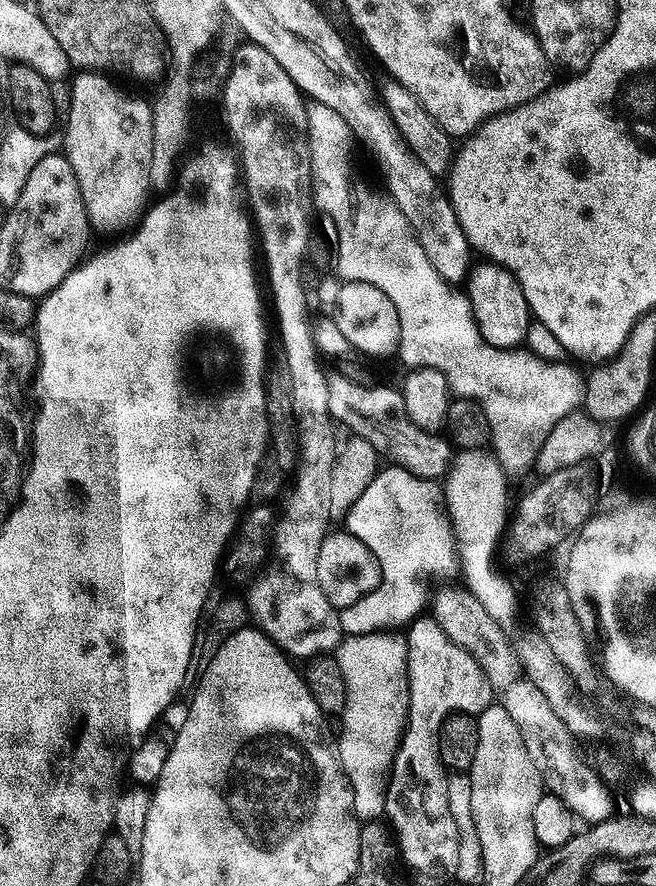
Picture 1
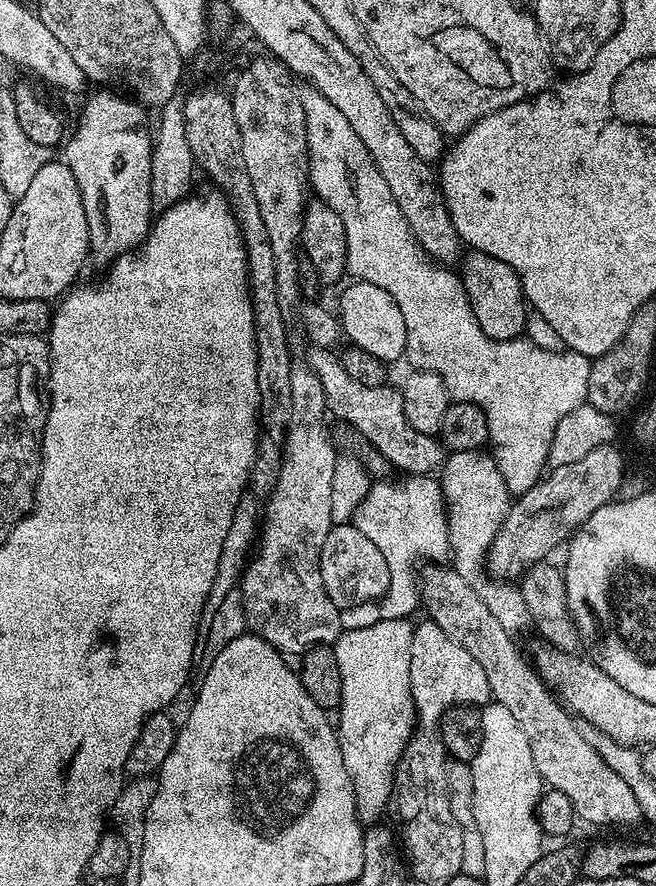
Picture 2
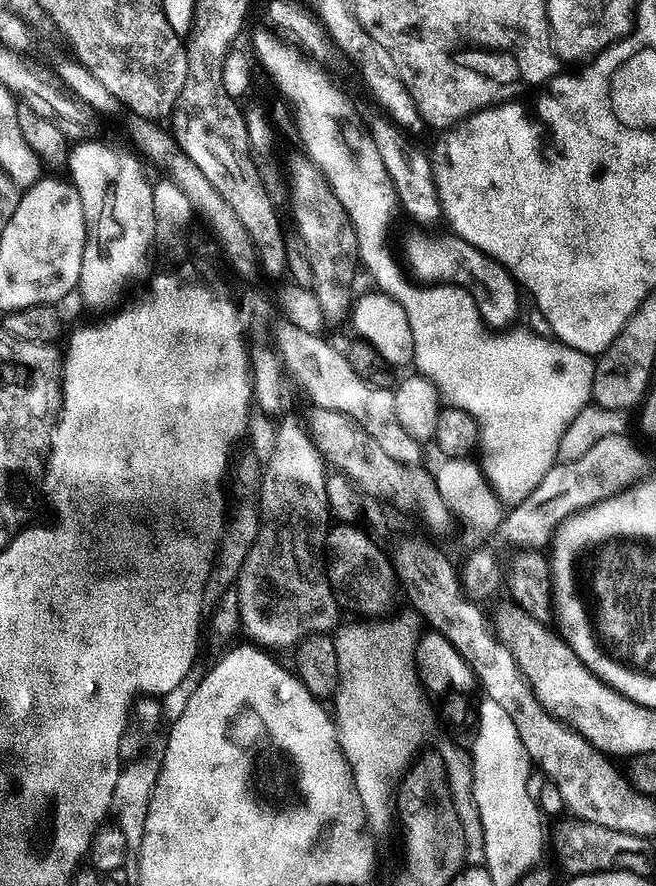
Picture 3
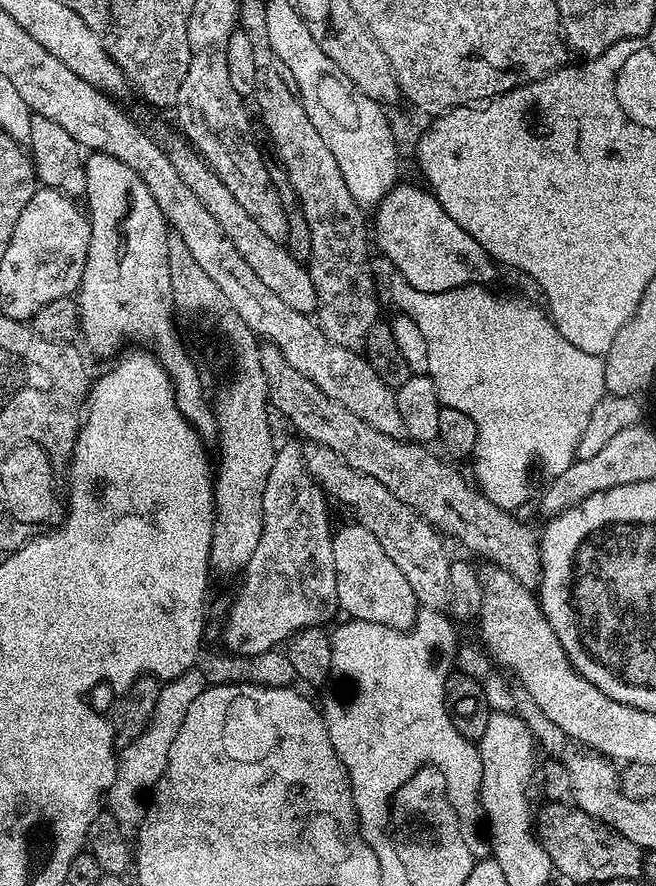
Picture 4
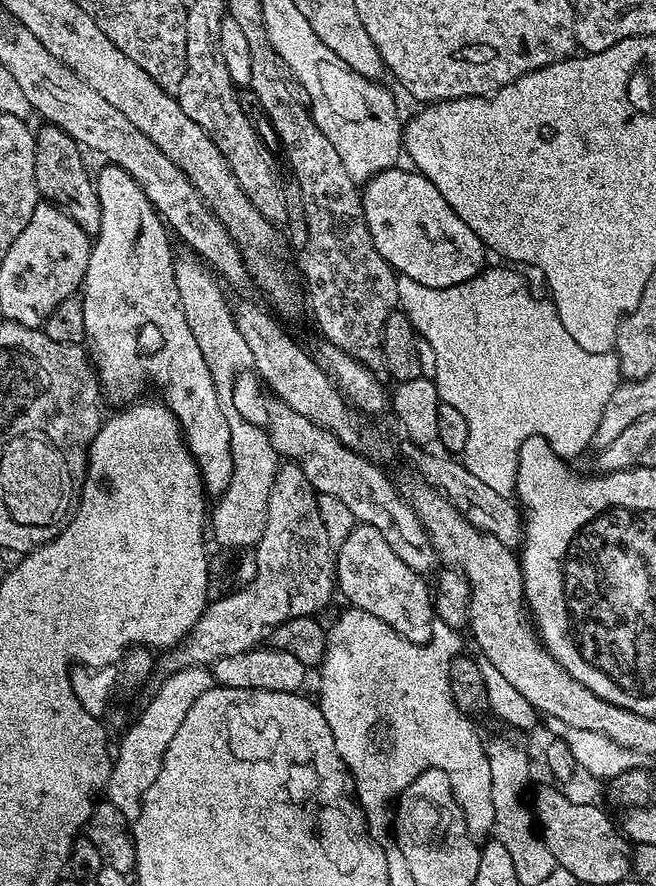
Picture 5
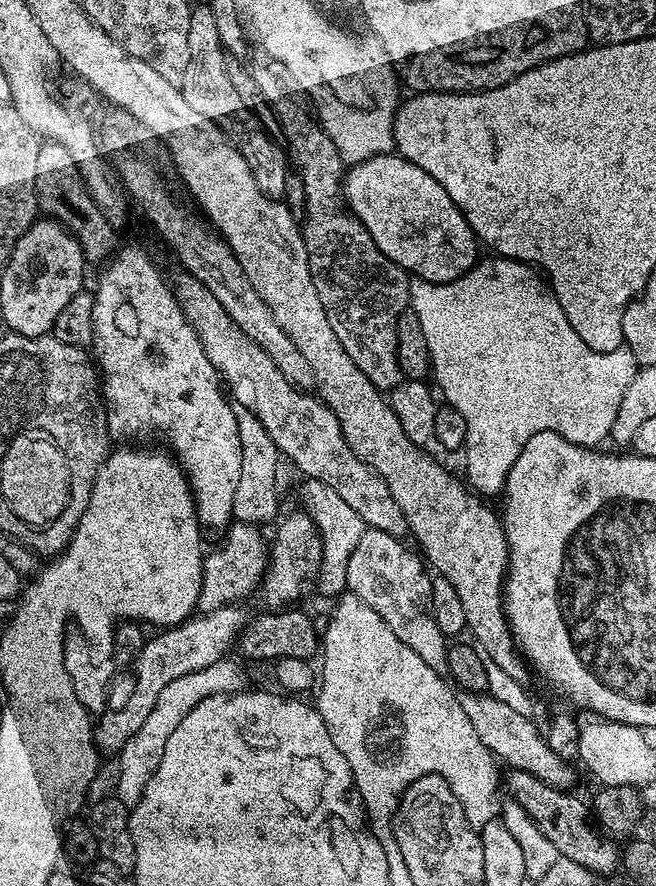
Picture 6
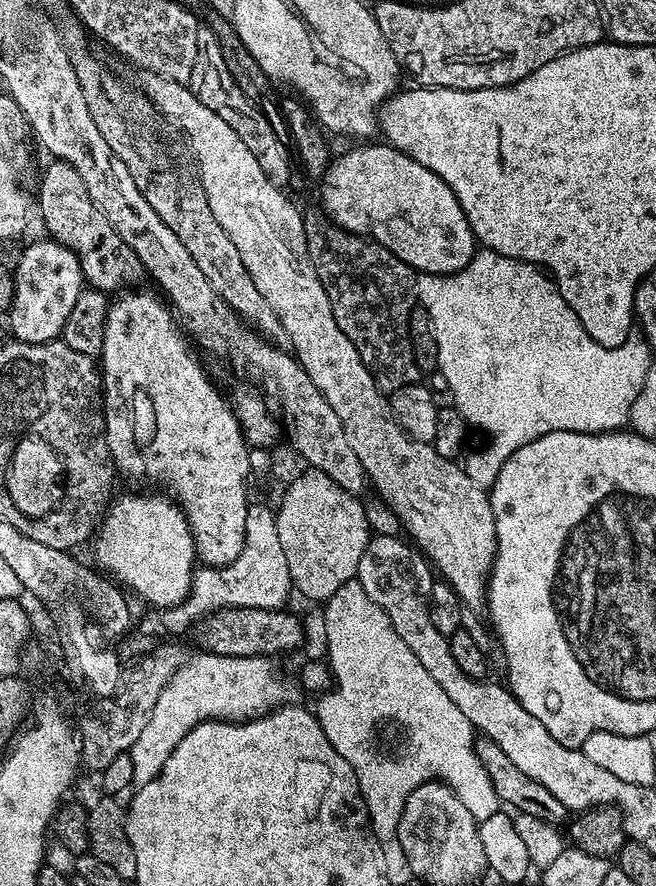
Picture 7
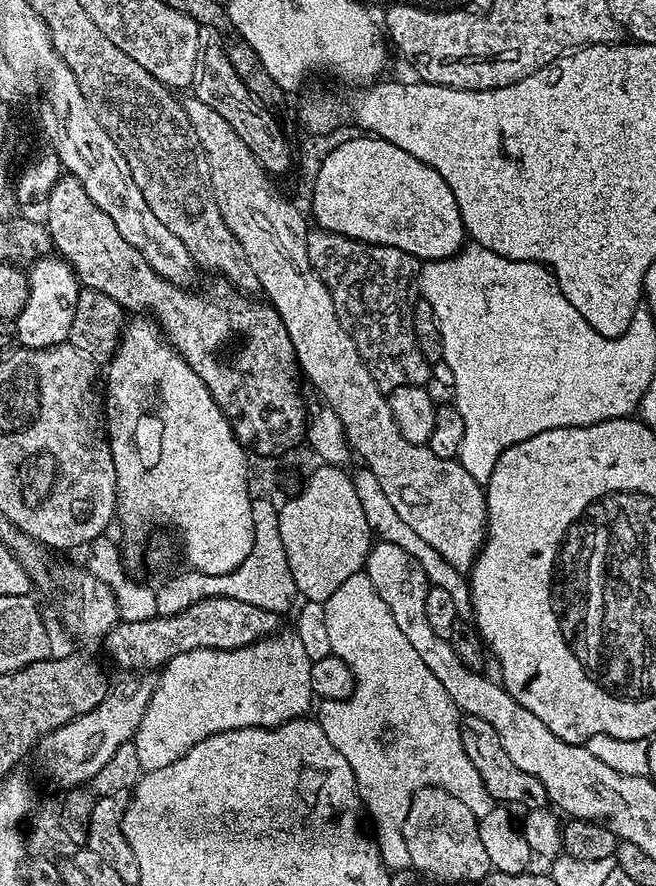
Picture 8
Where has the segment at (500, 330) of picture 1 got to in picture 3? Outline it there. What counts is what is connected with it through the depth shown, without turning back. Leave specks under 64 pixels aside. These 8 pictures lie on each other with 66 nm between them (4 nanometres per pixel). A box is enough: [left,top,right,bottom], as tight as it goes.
[404,234,521,329]

